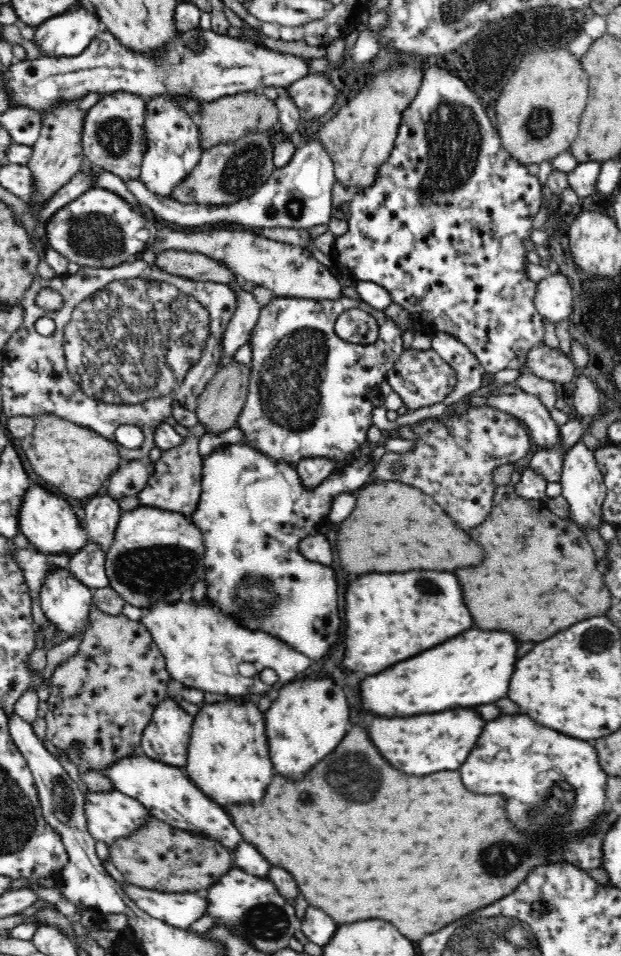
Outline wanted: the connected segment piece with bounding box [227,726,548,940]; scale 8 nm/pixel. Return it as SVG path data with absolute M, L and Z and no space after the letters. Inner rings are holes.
M362 726L350 728L340 746L316 764L304 780L292 780L278 774L272 778L260 804L236 804L228 808L227 814L243 840L250 844L254 842L270 864L288 870L308 904L322 908L336 924L382 918L392 922L410 940L420 940L424 938L424 932L432 934L468 912L514 892L524 876L544 862L544 850L548 848L542 846L540 838L530 838L510 828L504 798L498 794L484 796L466 790L456 770L412 778L410 774L392 768L370 742L370 736ZM332 818L338 818L340 826L346 826L340 828L342 832L348 832L348 824L356 830L356 820L360 820L360 836L354 832L352 840L342 834L342 840L338 842L324 842Z

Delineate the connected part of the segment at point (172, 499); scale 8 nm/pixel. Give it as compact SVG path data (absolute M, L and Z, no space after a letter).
M198 422L190 429L182 444L162 452L154 471L149 474L144 490L137 494L141 506L168 510L190 518L200 502L200 482L205 456L200 455L198 451L198 439L204 433L204 425Z

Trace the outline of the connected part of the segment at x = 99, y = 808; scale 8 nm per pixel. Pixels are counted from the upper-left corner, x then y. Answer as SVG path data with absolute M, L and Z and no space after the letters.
M120 791L84 793L84 811L89 834L110 845L144 827L151 818L148 808Z

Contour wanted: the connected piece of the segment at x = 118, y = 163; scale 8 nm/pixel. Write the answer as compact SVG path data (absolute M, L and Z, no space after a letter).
M124 91L98 99L84 115L81 143L86 162L118 175L124 182L138 179L147 143L144 131L146 105L146 98Z

